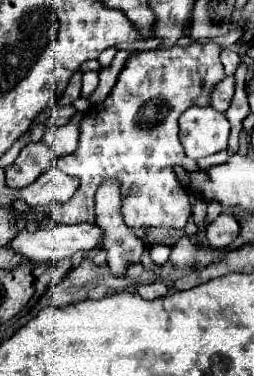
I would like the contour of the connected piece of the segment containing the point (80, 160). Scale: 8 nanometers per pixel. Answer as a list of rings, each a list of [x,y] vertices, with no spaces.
[[[214,42],[194,44],[188,48],[174,46],[174,50],[146,50],[134,52],[122,72],[118,74],[118,82],[108,94],[108,98],[100,106],[92,106],[80,122],[80,144],[74,154],[62,156],[56,160],[56,166],[70,174],[80,182],[78,190],[68,202],[54,202],[48,206],[34,208],[36,214],[50,214],[54,222],[60,224],[96,224],[94,214],[94,194],[108,180],[116,178],[120,182],[120,198],[122,198],[122,218],[124,224],[132,230],[140,230],[144,226],[158,228],[184,228],[190,218],[192,200],[184,186],[176,178],[176,170],[182,166],[184,148],[178,138],[178,118],[190,106],[206,106],[210,90],[216,82],[224,78],[224,66],[220,62],[220,46]]]

